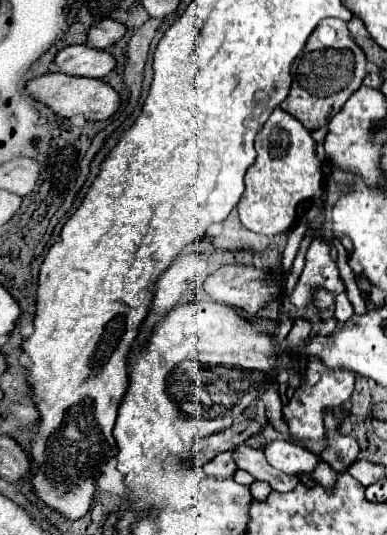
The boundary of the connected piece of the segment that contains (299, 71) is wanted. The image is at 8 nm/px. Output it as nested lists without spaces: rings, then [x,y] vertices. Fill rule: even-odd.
[[[323,19],[309,35],[301,55],[293,61],[291,93],[285,103],[281,103],[281,109],[299,119],[307,131],[325,127],[341,111],[343,103],[361,87],[361,81],[367,75],[365,65],[365,53],[355,45],[347,23],[341,19]]]

